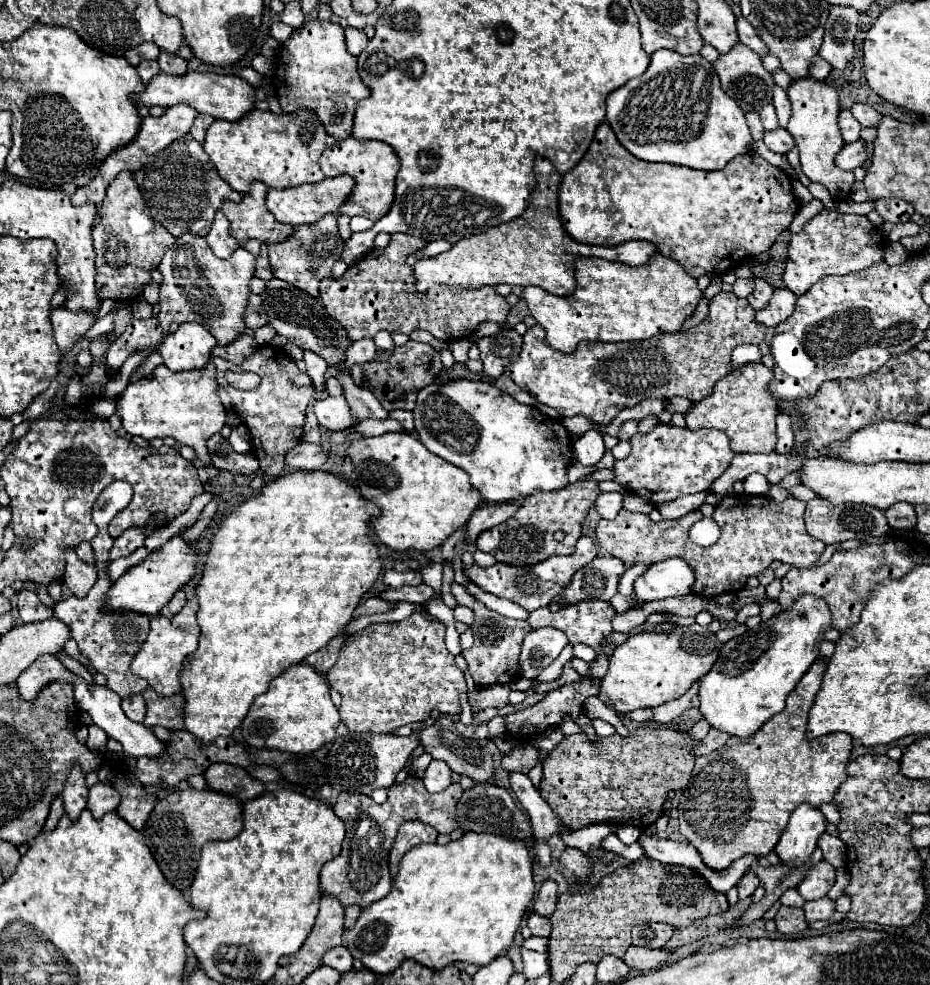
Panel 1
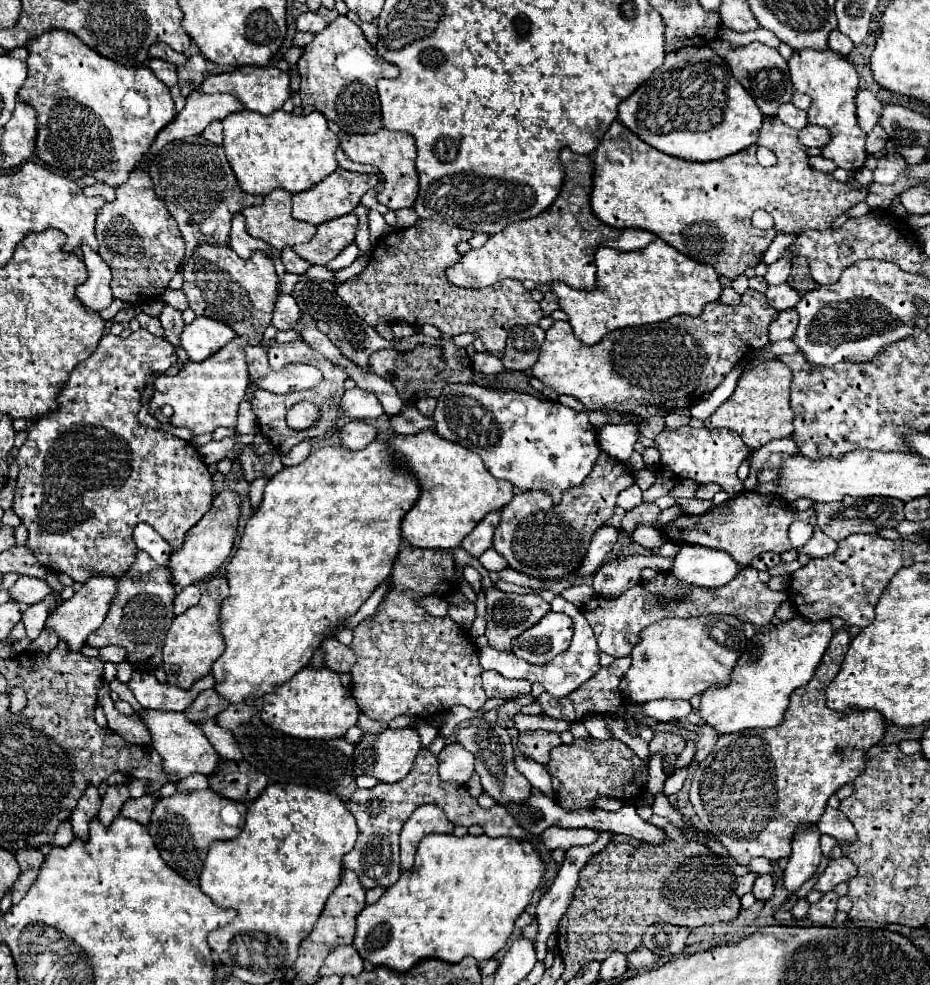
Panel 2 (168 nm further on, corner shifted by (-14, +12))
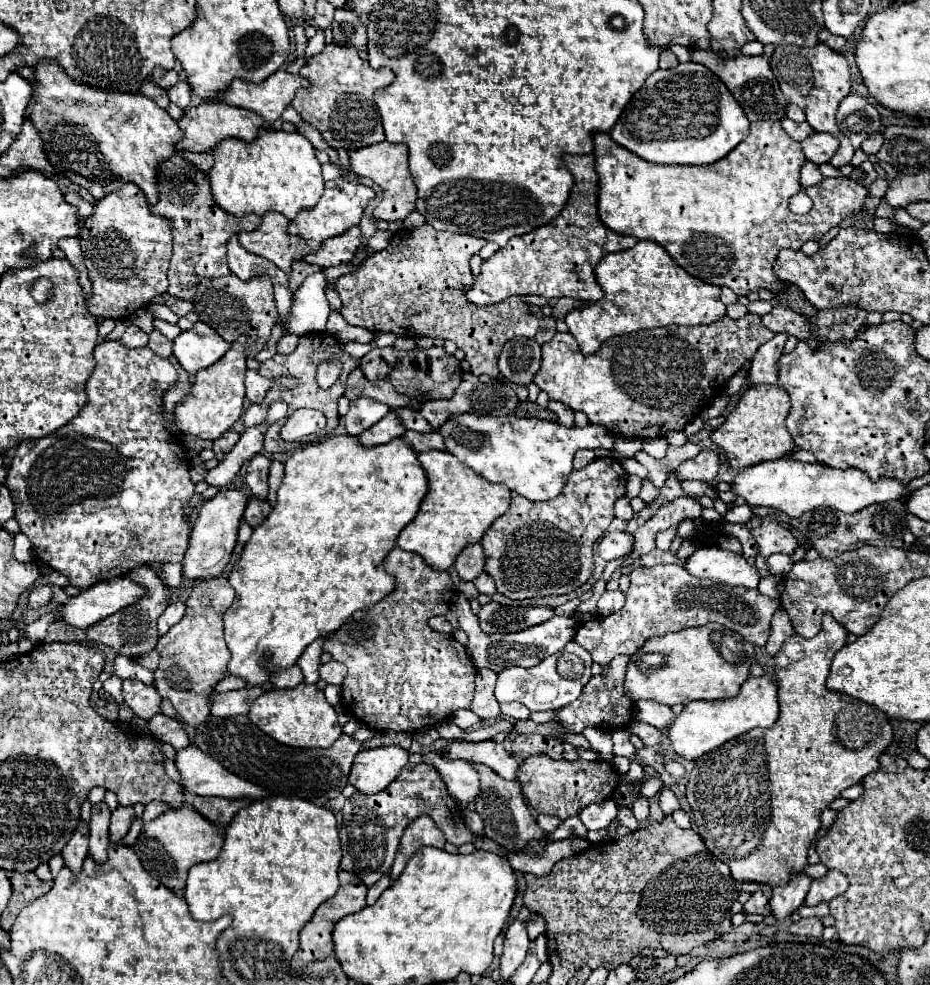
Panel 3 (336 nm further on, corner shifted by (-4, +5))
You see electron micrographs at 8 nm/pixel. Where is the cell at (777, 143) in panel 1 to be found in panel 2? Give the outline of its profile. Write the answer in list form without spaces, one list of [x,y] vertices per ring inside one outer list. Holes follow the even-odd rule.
[[[809,124],[803,130],[799,130],[799,142],[803,146],[817,146],[817,148],[821,148],[821,146],[827,144],[827,138],[829,138],[829,134],[821,126],[811,126]]]

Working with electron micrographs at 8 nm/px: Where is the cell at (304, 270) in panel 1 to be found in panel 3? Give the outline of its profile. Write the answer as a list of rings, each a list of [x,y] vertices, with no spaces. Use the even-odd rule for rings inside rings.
[[[349,229],[349,233],[345,233],[345,237],[333,237],[333,241],[325,241],[323,247],[305,257],[307,263],[313,265],[321,265],[321,267],[335,267],[335,265],[347,265],[355,259],[357,249],[363,243],[363,235],[361,229]]]

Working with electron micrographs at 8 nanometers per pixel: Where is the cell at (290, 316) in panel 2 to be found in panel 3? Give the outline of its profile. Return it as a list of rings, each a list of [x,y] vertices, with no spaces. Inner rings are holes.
[[[283,335],[281,341],[279,341],[279,345],[277,345],[277,351],[279,351],[281,355],[293,353],[295,347],[297,347],[297,343],[299,343],[299,337],[297,337],[297,335]]]

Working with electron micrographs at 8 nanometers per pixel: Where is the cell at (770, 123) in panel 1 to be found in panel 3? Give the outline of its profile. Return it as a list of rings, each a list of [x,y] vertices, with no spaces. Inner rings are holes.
[[[783,119],[781,121],[781,125],[783,125],[783,129],[787,131],[787,135],[791,137],[791,139],[795,139],[795,141],[803,141],[803,139],[807,139],[809,135],[813,135],[815,131],[803,121],[803,123],[795,123],[795,121],[791,121],[791,119]]]

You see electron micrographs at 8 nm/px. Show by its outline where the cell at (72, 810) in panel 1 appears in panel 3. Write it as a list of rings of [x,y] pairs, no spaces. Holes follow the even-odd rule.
[[[79,821],[79,827],[77,827],[77,833],[73,833],[71,841],[67,843],[67,847],[63,849],[63,859],[65,859],[65,867],[79,875],[81,869],[83,869],[83,861],[89,857],[89,851],[87,851],[87,839],[89,839],[89,827],[87,823]]]

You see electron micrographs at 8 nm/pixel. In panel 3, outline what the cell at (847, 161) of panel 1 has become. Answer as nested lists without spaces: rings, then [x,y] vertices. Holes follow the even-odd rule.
[[[871,133],[871,135],[863,141],[861,149],[863,149],[867,155],[877,155],[877,151],[881,149],[881,145],[883,145],[883,135],[881,135],[881,133]]]

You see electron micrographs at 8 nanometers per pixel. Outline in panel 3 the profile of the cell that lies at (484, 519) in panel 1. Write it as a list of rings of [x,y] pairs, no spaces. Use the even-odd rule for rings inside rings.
[[[479,543],[477,545],[469,545],[457,557],[455,571],[457,571],[457,575],[463,581],[473,581],[473,579],[477,579],[483,573],[483,563],[485,563],[485,557],[483,557],[481,545]]]

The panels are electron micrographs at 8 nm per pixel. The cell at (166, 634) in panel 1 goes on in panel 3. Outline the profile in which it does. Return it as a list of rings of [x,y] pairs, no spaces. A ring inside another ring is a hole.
[[[227,577],[205,579],[195,585],[191,597],[185,601],[185,617],[169,629],[167,635],[159,637],[157,651],[161,655],[155,671],[155,689],[161,697],[169,699],[183,719],[197,727],[209,713],[209,697],[215,685],[227,675],[227,663],[231,653],[223,639],[223,613],[235,599],[233,587]]]

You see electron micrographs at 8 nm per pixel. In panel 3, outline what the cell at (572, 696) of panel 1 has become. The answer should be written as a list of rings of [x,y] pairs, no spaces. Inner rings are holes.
[[[627,655],[615,657],[601,675],[593,675],[589,683],[585,685],[581,697],[573,703],[569,703],[565,709],[559,709],[559,723],[567,727],[573,733],[581,733],[587,727],[597,727],[601,731],[615,731],[615,729],[625,729],[633,723],[635,717],[635,703],[629,701],[623,693],[623,677],[625,677],[625,667],[629,663]]]

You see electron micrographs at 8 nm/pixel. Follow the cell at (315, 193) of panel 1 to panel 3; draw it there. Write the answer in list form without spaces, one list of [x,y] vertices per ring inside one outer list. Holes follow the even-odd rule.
[[[333,179],[325,183],[325,193],[321,195],[319,203],[307,211],[301,213],[301,217],[297,217],[297,221],[291,221],[289,225],[289,233],[291,235],[299,235],[303,239],[313,239],[313,241],[325,241],[329,237],[337,237],[341,233],[345,233],[347,229],[359,225],[365,207],[369,205],[369,201],[375,197],[375,191],[371,187],[365,187],[361,183],[349,181],[349,179]]]

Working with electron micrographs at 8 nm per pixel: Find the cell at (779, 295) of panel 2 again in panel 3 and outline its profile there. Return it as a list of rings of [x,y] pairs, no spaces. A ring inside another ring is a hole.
[[[773,307],[773,311],[763,317],[763,323],[773,333],[787,333],[799,341],[807,341],[813,335],[813,325],[807,321],[807,317],[785,307]]]

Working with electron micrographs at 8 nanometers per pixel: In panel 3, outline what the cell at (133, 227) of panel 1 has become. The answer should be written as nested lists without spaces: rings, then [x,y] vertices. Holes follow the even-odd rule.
[[[123,185],[117,193],[111,193],[95,203],[93,215],[81,219],[81,249],[85,265],[91,279],[91,295],[87,299],[87,309],[95,317],[103,319],[127,319],[141,307],[147,307],[157,293],[167,291],[167,269],[171,259],[171,225],[163,217],[157,217],[149,211],[149,203],[137,185]]]

